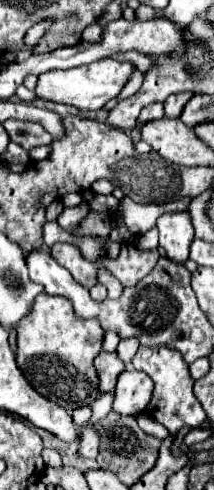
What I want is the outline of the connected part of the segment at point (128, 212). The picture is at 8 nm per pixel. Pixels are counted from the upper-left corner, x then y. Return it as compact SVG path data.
M123 197L117 211L123 215L123 223L125 227L133 233L133 235L143 235L149 229L155 227L155 221L163 215L163 213L173 213L173 211L187 211L189 209L191 199L189 197L181 197L169 205L145 205L145 203L133 203L129 197Z

